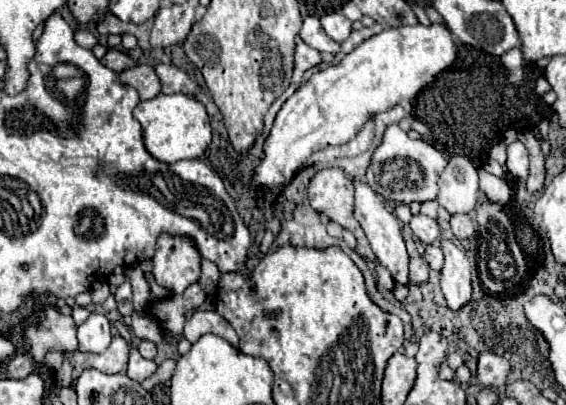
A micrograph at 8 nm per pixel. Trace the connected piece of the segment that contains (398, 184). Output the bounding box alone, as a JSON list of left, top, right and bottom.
[366,125,448,203]

